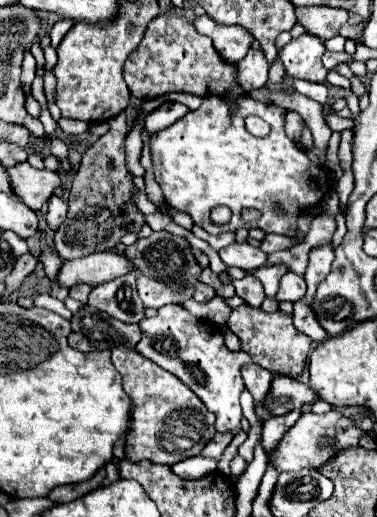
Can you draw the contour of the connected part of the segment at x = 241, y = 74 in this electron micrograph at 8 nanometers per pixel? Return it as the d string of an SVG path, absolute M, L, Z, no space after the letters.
M249 50L243 60L237 64L237 82L243 88L243 92L251 92L257 88L263 88L267 82L267 70L269 66L265 64L265 56L261 56L259 50Z

